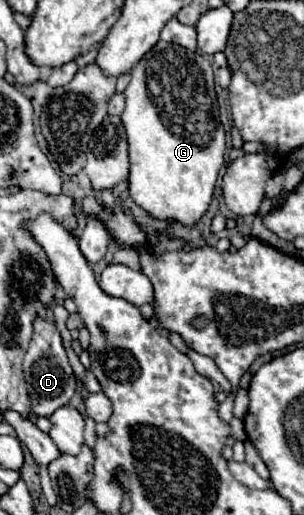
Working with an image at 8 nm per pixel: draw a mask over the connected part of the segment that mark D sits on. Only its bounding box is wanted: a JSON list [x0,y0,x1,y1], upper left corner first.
[24,315,76,417]

